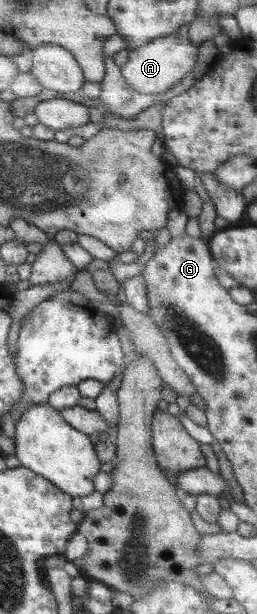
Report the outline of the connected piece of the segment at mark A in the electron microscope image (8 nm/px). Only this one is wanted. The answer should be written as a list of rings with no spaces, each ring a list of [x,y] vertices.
[[[182,25],[175,36],[156,37],[144,46],[130,48],[128,60],[120,67],[126,84],[140,94],[160,94],[191,72],[198,56],[198,49],[189,39],[188,29],[188,25]]]

